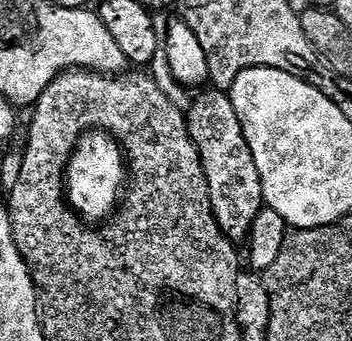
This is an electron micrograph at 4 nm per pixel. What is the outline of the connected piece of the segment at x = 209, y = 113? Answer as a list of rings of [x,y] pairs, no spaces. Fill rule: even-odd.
[[[205,90],[201,97],[194,99],[185,112],[185,121],[191,134],[191,142],[201,155],[203,174],[207,174],[209,201],[213,217],[229,240],[241,242],[248,237],[255,214],[265,207],[263,182],[255,158],[251,158],[251,146],[243,134],[243,126],[235,114],[231,98],[224,92]]]

